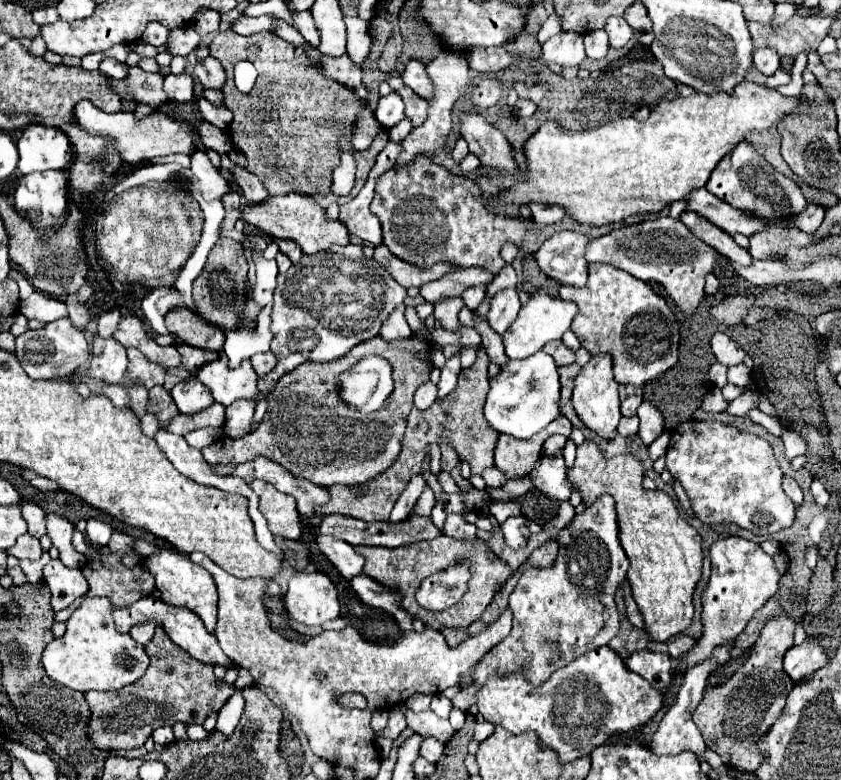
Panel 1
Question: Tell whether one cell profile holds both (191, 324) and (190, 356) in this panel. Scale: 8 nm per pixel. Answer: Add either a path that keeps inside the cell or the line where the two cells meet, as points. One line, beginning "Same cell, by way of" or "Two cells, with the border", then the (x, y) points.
Two cells, with the border (179, 341), (186, 343), (187, 345), (191, 345), (191, 347), (198, 347), (199, 349), (206, 349), (207, 351), (222, 350)

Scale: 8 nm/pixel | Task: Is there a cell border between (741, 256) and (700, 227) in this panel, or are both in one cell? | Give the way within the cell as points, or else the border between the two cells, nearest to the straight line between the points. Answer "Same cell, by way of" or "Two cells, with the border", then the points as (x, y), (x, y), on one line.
Same cell, by way of (718, 242)

